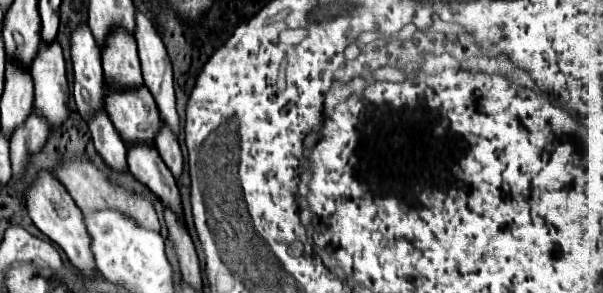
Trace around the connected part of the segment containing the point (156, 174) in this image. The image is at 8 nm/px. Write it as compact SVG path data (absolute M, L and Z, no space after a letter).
M150 144L128 146L128 166L132 176L144 184L162 202L162 206L176 210L176 214L180 214L180 222L184 222L178 184L162 162L158 150Z

